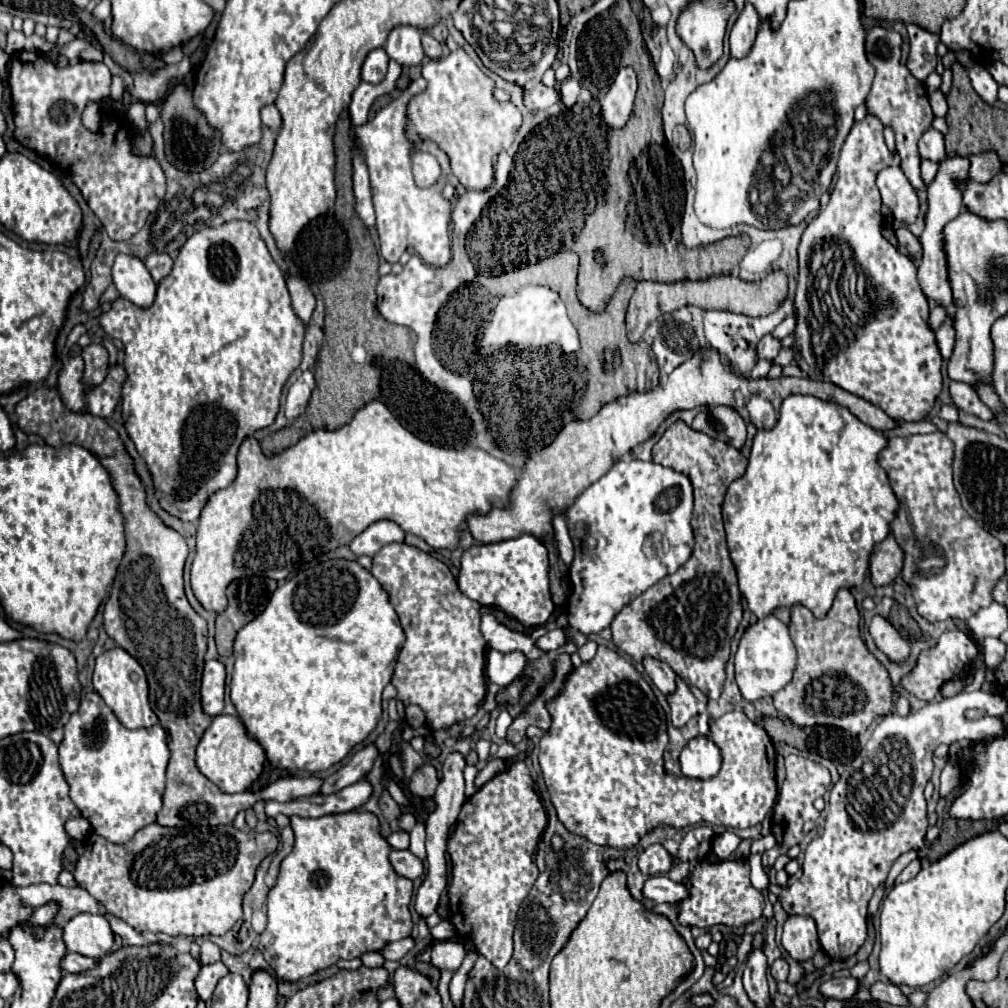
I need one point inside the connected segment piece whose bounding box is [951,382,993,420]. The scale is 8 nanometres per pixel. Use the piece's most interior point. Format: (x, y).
(965, 398)

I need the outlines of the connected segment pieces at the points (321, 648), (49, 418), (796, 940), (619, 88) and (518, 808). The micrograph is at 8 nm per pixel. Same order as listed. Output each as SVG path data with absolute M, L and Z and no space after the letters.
M331 558L331 560L319 562L311 568L295 574L293 578L285 580L273 592L267 608L237 632L237 638L235 638L235 672L233 672L233 680L231 680L231 700L237 708L239 718L243 720L249 736L255 738L263 746L263 750L265 750L265 754L273 766L279 766L283 770L299 768L299 770L309 770L309 772L327 770L333 764L341 762L351 752L351 748L355 744L363 742L369 736L369 732L377 726L379 716L381 716L381 692L391 682L393 668L395 668L395 662L397 662L397 656L399 656L403 642L405 642L405 634L403 634L403 628L397 620L397 614L389 602L389 594L367 568L363 568L355 560L343 560L343 558Z
M41 386L27 394L15 406L15 416L17 426L25 434L37 434L49 446L57 448L63 444L79 444L93 452L111 474L113 488L119 496L121 514L125 518L127 552L113 582L103 618L107 634L145 668L151 708L157 714L159 724L169 734L167 742L171 758L167 766L167 788L163 792L163 808L155 822L167 828L231 824L241 810L253 808L259 800L285 804L301 796L321 794L323 778L317 776L285 776L259 792L245 790L227 794L197 770L195 748L205 728L211 724L211 716L205 716L199 700L203 656L207 650L207 622L191 608L183 592L183 566L187 560L187 544L183 536L169 528L149 508L145 486L135 472L135 460L127 454L127 446L119 432L103 418L93 416L87 410L69 410L55 386Z
M789 916L783 926L781 944L793 960L797 960L797 962L811 960L821 950L813 918Z
M625 66L619 70L609 87L603 104L601 104L601 114L603 120L613 126L621 128L625 126L635 101L635 92L637 92L637 78L631 66Z
M515 762L515 764L511 764L511 768L507 768L505 772L497 774L493 780L489 780L483 788L479 788L479 790L477 790L477 792L475 792L475 794L465 802L465 806L463 806L463 810L461 810L459 818L457 818L455 832L453 832L453 836L449 838L449 856L451 856L449 904L451 904L451 912L453 912L451 922L453 922L455 930L457 930L461 936L473 938L473 944L475 944L477 952L479 952L479 954L483 954L487 960L491 960L497 968L503 968L503 966L511 960L511 954L513 954L513 938L511 938L511 936L513 936L513 928L515 928L515 918L517 918L517 912L519 912L521 902L529 896L529 892L531 892L531 888L533 888L533 882L537 880L537 874L539 874L539 872L537 872L537 866L535 866L533 856L535 856L537 844L539 844L539 840L541 840L541 836L543 836L545 828L547 828L547 814L545 814L545 808L543 808L543 804L541 804L539 794L537 794L537 792L535 792L535 788L533 788L531 774L529 774L529 770L527 770L525 762Z

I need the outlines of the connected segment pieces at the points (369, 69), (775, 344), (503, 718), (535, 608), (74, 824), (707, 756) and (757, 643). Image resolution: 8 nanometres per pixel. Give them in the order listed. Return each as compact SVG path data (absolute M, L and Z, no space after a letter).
M375 48L367 54L365 62L363 62L363 70L361 70L361 78L365 82L371 82L371 84L379 84L383 78L385 78L385 72L387 72L387 62L389 62L389 56L385 52L385 48Z
M771 334L763 336L763 340L757 344L757 360L773 360L781 350L781 342L775 340Z
M501 710L499 718L497 718L497 736L499 738L505 738L507 736L507 728L511 726L511 722L513 722L513 718L509 716L509 712L507 710Z
M521 534L519 538L477 544L467 548L461 556L457 586L467 598L479 602L481 606L499 608L509 618L521 622L523 628L531 630L543 626L555 610L547 574L549 574L547 548L537 536Z
M83 816L81 818L77 818L77 820L69 820L69 824L67 824L67 832L69 832L69 836L73 838L73 840L83 840L83 838L87 838L89 834L91 834L91 824L89 824L89 820L85 820Z
M699 734L689 740L679 756L683 776L695 780L709 780L717 776L721 770L721 760L721 750L709 738L709 734Z
M765 616L763 620L757 620L745 630L745 634L741 636L739 648L735 652L735 678L739 684L741 696L751 702L765 696L773 696L777 690L781 690L785 684L791 682L795 660L797 660L797 654L795 654L795 646L791 642L787 626L775 616Z

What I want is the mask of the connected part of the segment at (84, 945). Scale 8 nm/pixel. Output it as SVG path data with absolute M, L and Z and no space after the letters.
M77 914L63 928L63 942L69 952L97 958L111 950L113 932L103 914Z

